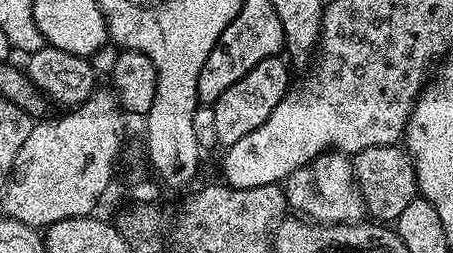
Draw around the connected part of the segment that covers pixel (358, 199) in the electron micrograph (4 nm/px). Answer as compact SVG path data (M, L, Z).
M337 151L322 153L286 178L284 192L287 206L311 223L352 225L363 220L362 196L354 182L354 166L347 154Z

